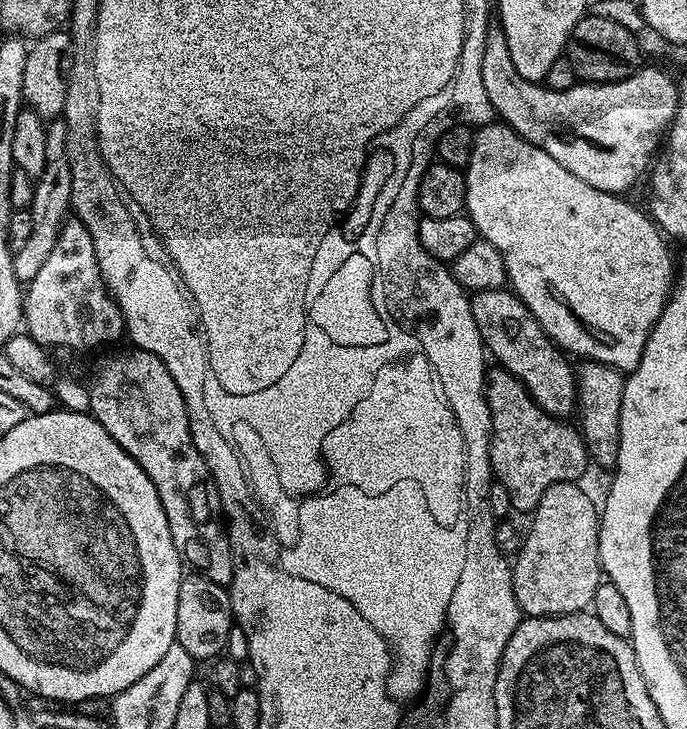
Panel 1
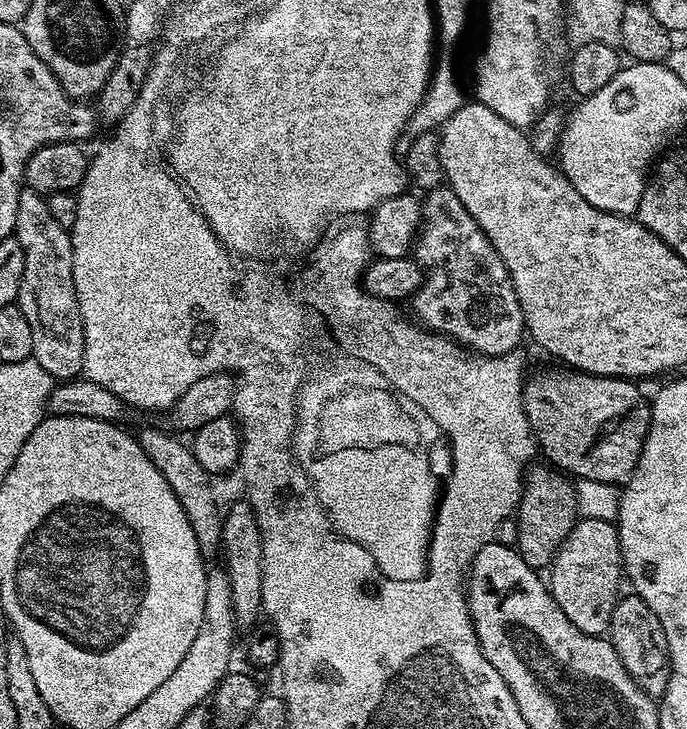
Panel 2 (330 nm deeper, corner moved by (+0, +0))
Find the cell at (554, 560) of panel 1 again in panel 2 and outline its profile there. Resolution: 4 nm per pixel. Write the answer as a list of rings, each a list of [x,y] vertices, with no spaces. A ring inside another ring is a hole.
[[[577,519],[552,559],[551,572],[550,591],[562,614],[566,614],[578,630],[591,636],[604,636],[612,627],[614,606],[622,595],[620,539],[615,523],[610,520]]]

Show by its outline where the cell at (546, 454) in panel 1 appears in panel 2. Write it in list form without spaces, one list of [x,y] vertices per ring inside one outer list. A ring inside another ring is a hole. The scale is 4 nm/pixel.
[[[529,467],[524,473],[524,489],[520,491],[520,503],[514,513],[517,526],[514,547],[531,568],[544,570],[551,565],[556,551],[576,524],[578,509],[575,483],[555,467],[536,467]]]

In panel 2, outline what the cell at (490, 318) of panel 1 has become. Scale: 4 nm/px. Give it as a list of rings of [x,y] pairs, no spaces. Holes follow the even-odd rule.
[[[567,366],[548,368],[537,376],[529,375],[524,382],[524,409],[536,443],[549,465],[576,480],[597,480],[607,484],[627,484],[646,442],[648,427],[652,425],[652,405],[631,380],[618,376],[595,376],[578,372]]]

